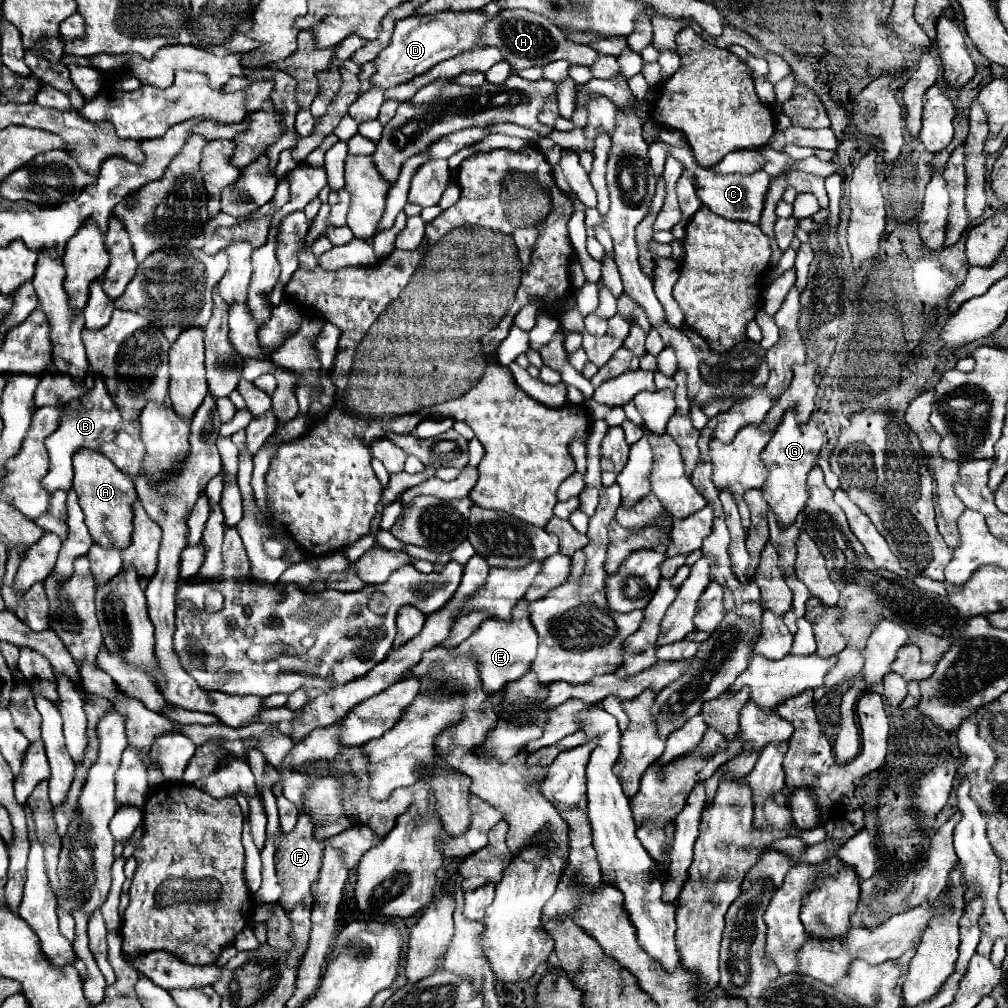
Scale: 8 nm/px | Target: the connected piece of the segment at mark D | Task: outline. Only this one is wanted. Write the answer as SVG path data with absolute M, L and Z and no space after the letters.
M460 10L460 12L438 12L426 16L408 16L398 20L394 26L394 34L390 44L376 58L376 74L372 76L372 84L380 88L390 88L402 82L412 80L418 74L424 74L434 64L454 58L462 52L472 52L482 46L482 28L488 16L476 10Z

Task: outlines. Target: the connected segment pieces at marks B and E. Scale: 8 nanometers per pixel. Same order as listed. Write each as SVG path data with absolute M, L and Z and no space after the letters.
M96 376L96 384L80 402L70 402L64 406L66 412L62 414L62 424L58 432L46 438L46 448L50 454L50 470L44 476L42 484L48 492L54 490L68 490L72 486L72 454L78 448L94 448L108 456L114 466L128 476L138 476L144 460L144 442L140 438L140 420L128 422L122 418L120 408L114 404L112 396L106 390L102 376Z
M522 598L514 606L510 620L488 618L486 622L482 622L478 626L478 630L468 640L458 644L454 648L454 652L474 652L474 656L478 656L478 664L480 664L478 670L480 670L482 684L484 684L486 692L494 694L506 682L518 680L526 670L530 670L530 666L532 666L532 662L536 658L536 644L538 644L538 636L536 636L532 624L530 624L528 600Z

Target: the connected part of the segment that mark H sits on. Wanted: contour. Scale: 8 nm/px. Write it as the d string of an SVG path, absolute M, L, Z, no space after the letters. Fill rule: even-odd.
M502 10L498 16L486 24L486 44L500 48L506 62L516 68L532 68L532 66L546 66L556 60L568 60L576 66L592 66L598 58L598 52L584 44L574 44L564 38L564 32L552 24L550 18L542 14L534 14L530 10Z

